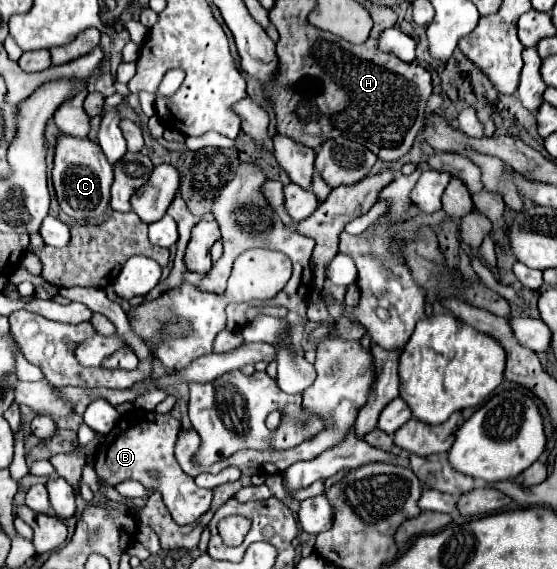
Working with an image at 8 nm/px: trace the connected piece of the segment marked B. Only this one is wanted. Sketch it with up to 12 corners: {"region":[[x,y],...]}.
{"region":[[123,414],[100,445],[95,472],[115,486],[159,490],[177,524],[211,506],[175,460],[181,422]]}

